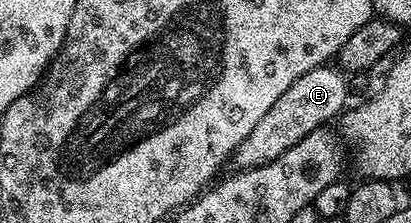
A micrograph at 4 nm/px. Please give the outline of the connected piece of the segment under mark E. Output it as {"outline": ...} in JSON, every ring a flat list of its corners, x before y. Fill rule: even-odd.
{"outline":[[334,64,318,65,313,71,305,71,305,75,301,75,301,79,297,79,297,83,293,83,293,87,269,107,269,115,265,115,265,119,261,119,261,123,257,123,257,127,253,127,253,131,249,131,245,140,235,148,234,164,239,164,236,166,240,170,252,169,277,159,277,155,285,155,285,151,301,143,309,131,326,126,331,120,334,122,344,112,347,97,348,78]]}

